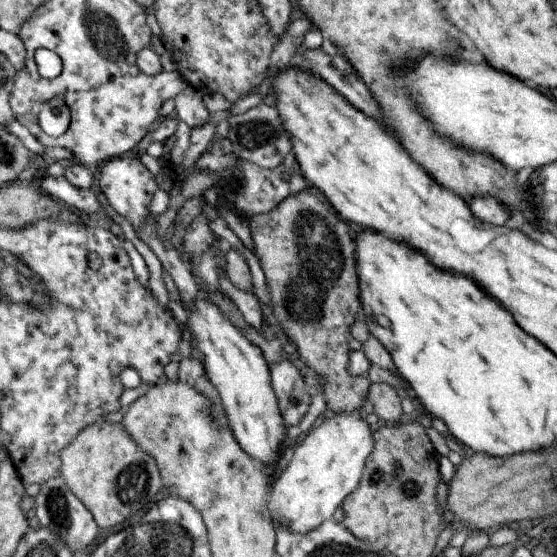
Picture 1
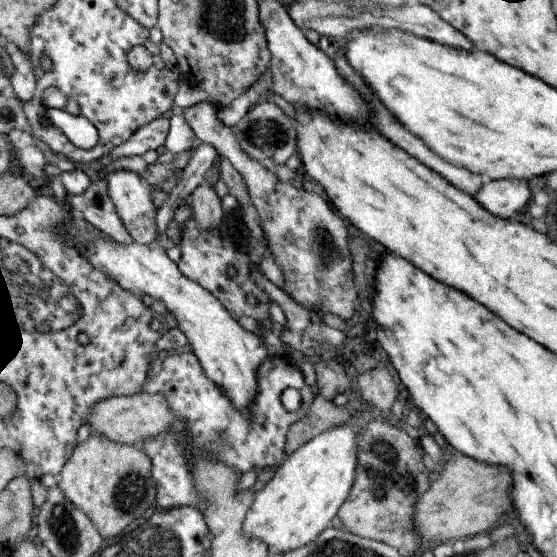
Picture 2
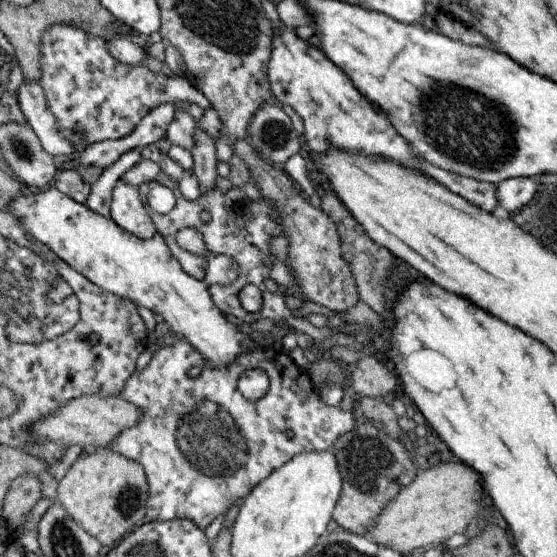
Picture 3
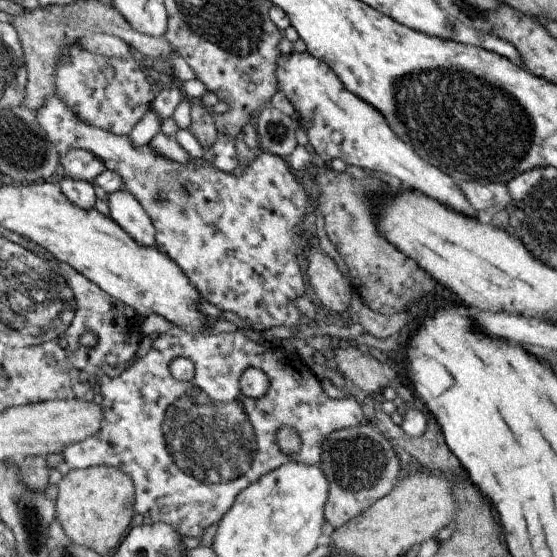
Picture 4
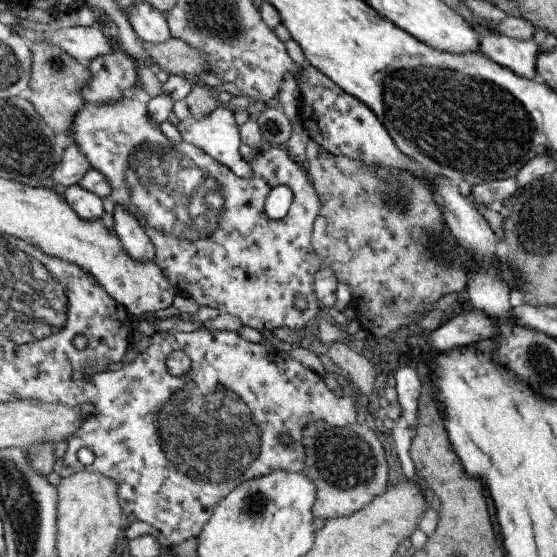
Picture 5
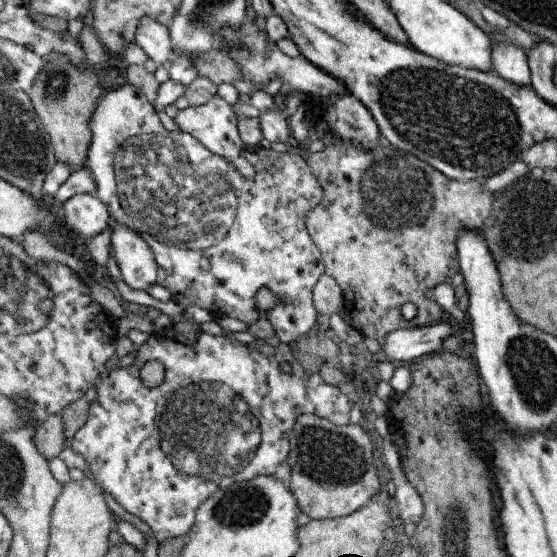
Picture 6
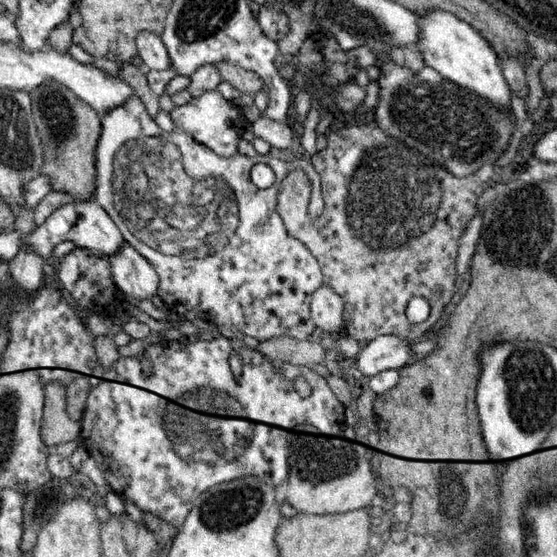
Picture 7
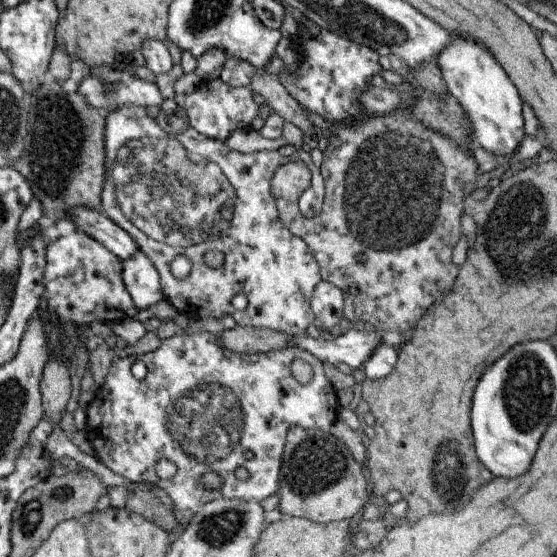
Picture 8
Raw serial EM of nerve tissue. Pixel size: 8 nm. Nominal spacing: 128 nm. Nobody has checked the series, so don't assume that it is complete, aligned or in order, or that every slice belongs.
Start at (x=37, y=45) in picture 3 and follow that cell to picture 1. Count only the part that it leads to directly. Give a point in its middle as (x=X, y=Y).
(x=15, y=0)

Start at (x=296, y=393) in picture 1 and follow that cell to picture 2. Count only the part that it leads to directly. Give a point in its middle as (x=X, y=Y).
(x=253, y=438)

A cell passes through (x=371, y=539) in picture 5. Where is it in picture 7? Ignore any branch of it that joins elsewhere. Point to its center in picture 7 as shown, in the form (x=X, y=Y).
(x=311, y=547)

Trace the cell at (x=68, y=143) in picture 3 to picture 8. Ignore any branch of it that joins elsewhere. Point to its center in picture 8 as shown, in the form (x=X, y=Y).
(x=185, y=194)

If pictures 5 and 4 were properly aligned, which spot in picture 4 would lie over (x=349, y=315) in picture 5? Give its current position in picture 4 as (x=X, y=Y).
(x=349, y=315)

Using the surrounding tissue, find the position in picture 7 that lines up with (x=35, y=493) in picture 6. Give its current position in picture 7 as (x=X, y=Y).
(x=36, y=488)

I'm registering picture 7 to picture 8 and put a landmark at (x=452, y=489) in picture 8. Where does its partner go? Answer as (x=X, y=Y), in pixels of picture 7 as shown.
(x=453, y=482)

